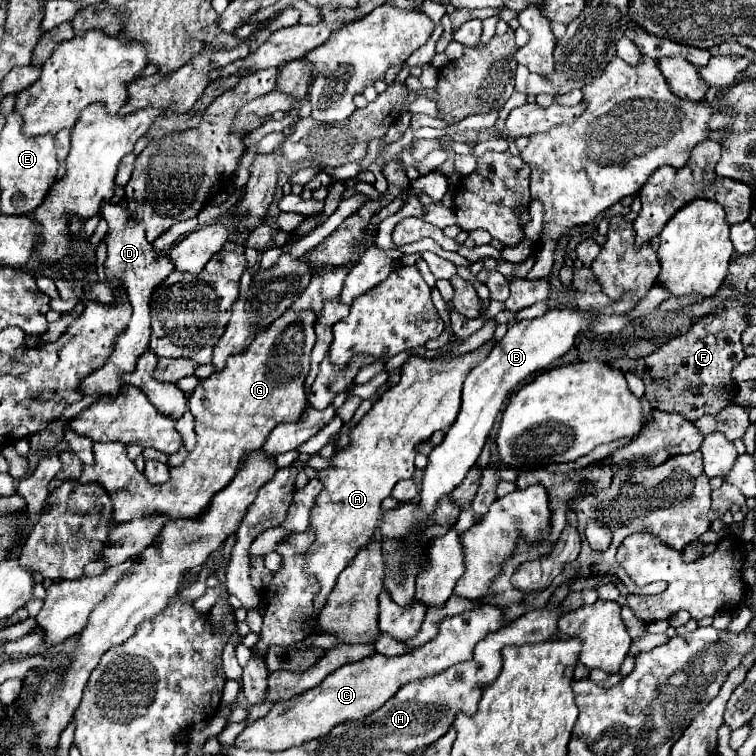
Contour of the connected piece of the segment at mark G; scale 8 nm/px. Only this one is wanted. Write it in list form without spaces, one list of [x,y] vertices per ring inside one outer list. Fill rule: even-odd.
[[[286,310],[278,320],[274,320],[266,330],[262,330],[254,342],[244,350],[228,358],[226,366],[212,376],[200,380],[198,388],[192,392],[188,400],[188,408],[194,416],[194,432],[196,432],[196,448],[188,454],[188,458],[182,462],[182,466],[170,468],[170,480],[166,484],[148,484],[142,482],[142,474],[136,470],[134,462],[128,458],[122,442],[94,442],[94,464],[86,464],[80,476],[82,484],[98,482],[102,484],[112,498],[114,504],[114,522],[128,522],[134,518],[142,518],[148,514],[168,514],[172,518],[196,518],[212,500],[212,496],[222,490],[236,474],[238,458],[242,454],[248,454],[250,450],[258,450],[262,442],[266,440],[266,434],[278,422],[290,422],[302,414],[308,406],[308,398],[304,392],[304,380],[310,370],[310,350],[316,342],[314,334],[314,322],[316,316],[312,310]]]

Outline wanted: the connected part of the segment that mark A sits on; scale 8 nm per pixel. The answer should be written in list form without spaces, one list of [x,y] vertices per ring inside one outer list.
[[[488,340],[484,342],[480,348],[466,352],[462,356],[454,356],[454,358],[436,358],[436,360],[428,360],[422,356],[410,356],[404,366],[402,366],[402,374],[400,374],[400,382],[386,390],[376,404],[372,406],[370,412],[366,412],[366,416],[358,422],[358,426],[352,428],[350,434],[350,444],[332,458],[334,468],[330,470],[320,470],[318,478],[324,484],[326,490],[322,490],[322,494],[318,494],[316,498],[316,508],[312,510],[312,520],[310,520],[310,528],[316,530],[316,540],[310,546],[310,550],[306,552],[306,572],[314,574],[320,582],[320,594],[316,596],[314,606],[322,608],[326,602],[326,596],[332,592],[338,574],[346,568],[346,564],[356,556],[356,552],[366,546],[374,532],[376,526],[380,524],[382,518],[382,508],[380,502],[390,496],[394,484],[398,480],[404,478],[412,478],[414,474],[414,454],[416,454],[416,446],[426,442],[436,430],[448,430],[452,426],[452,422],[456,420],[458,412],[460,412],[460,394],[462,394],[462,384],[466,380],[466,374],[480,364],[490,350],[494,348],[496,342]]]

